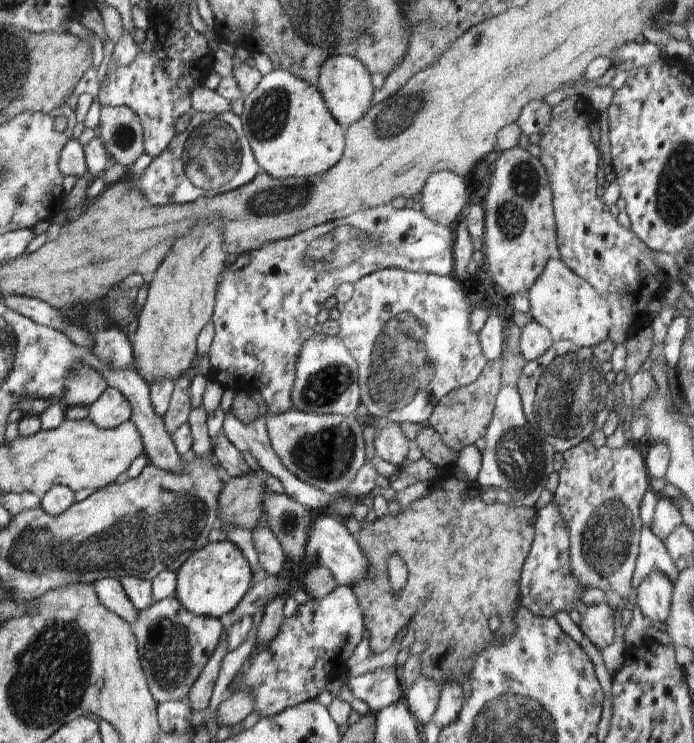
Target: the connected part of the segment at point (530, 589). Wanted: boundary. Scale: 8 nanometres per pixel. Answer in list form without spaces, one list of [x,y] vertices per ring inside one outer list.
[[[553,502],[538,509],[534,519],[533,541],[521,568],[519,604],[541,617],[554,617],[557,612],[574,609],[573,601],[584,594],[570,566],[569,532]]]

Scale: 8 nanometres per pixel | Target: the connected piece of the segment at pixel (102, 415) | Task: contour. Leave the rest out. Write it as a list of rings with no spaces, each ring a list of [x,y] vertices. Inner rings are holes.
[[[106,387],[89,406],[88,417],[98,428],[116,428],[131,419],[131,404],[116,387]]]

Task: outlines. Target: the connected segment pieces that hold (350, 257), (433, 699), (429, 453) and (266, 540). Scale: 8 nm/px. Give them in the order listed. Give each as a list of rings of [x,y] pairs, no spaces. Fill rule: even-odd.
[[[391,203],[374,207],[372,209],[362,209],[361,211],[354,212],[349,217],[336,219],[306,230],[296,233],[287,239],[280,239],[277,241],[270,241],[260,248],[250,252],[251,261],[248,266],[237,270],[236,272],[229,271],[230,265],[225,269],[222,280],[218,284],[215,296],[215,305],[211,316],[212,324],[214,324],[215,334],[211,342],[211,347],[208,352],[208,360],[210,361],[211,370],[222,372],[222,374],[238,374],[238,378],[248,378],[248,390],[259,390],[262,394],[262,400],[268,406],[268,412],[277,415],[292,410],[291,390],[293,382],[295,381],[295,364],[299,357],[303,342],[308,340],[315,334],[314,326],[316,326],[316,315],[322,309],[322,304],[330,298],[335,296],[336,289],[342,282],[354,283],[363,276],[369,275],[374,271],[385,268],[399,268],[405,271],[414,271],[419,273],[430,273],[437,275],[450,276],[453,275],[454,260],[453,259],[453,244],[455,232],[451,227],[435,223],[432,219],[428,218],[419,207],[408,209],[396,209],[392,207]],[[252,344],[252,352],[246,352],[246,346]]]
[[[421,674],[404,693],[404,703],[418,722],[430,722],[439,703],[439,689],[434,679]]]
[[[428,424],[415,438],[418,448],[434,466],[452,465],[457,461],[458,453],[442,442],[440,435]]]
[[[258,524],[251,533],[257,552],[257,564],[270,576],[282,575],[287,558],[273,530],[268,525]]]

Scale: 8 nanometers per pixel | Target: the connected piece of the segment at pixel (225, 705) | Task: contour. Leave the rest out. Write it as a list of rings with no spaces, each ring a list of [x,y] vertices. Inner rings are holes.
[[[238,691],[224,698],[215,711],[217,724],[222,726],[236,726],[240,724],[252,711],[254,699],[251,691]]]

